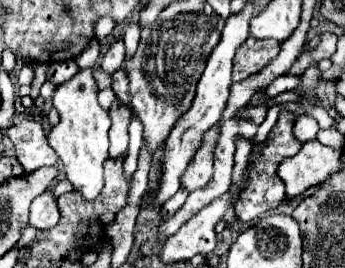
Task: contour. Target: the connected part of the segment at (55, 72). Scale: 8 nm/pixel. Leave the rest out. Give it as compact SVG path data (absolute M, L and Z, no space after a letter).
M67 59L63 63L51 63L47 69L47 81L51 81L53 85L61 85L63 81L71 79L75 73L79 73L79 67L73 59Z

